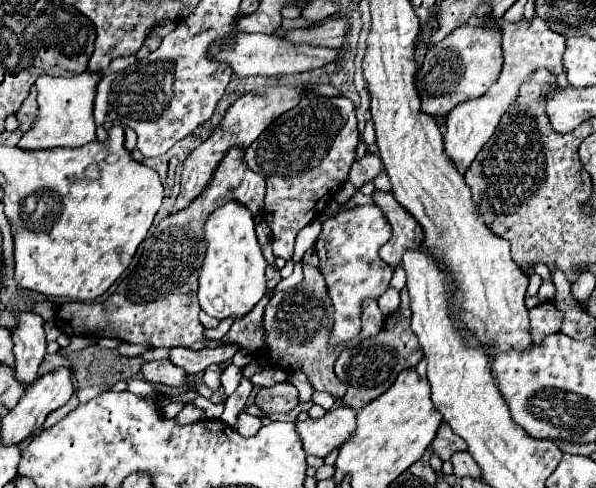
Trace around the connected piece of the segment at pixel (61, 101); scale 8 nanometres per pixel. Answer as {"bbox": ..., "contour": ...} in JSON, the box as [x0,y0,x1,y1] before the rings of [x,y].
{"bbox":[18,72,100,150],"contour":[[[82,72],[74,78],[60,78],[50,74],[40,74],[36,80],[38,88],[38,116],[32,122],[32,128],[20,138],[18,148],[26,150],[48,150],[48,148],[78,148],[96,140],[96,124],[92,116],[94,92],[100,76]]]}

